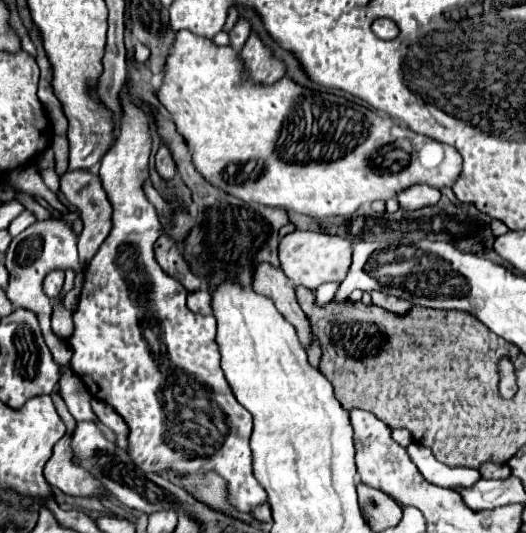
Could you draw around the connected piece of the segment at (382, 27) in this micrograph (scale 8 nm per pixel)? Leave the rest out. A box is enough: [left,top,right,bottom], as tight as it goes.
[372,19,400,39]

